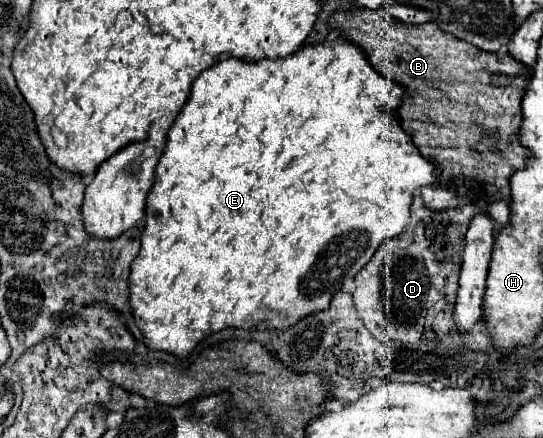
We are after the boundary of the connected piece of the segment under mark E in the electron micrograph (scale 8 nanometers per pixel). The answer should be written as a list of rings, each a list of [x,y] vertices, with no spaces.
[[[340,38],[332,44],[304,46],[286,58],[250,64],[232,58],[204,70],[192,84],[190,98],[166,134],[166,146],[146,200],[146,220],[140,236],[142,250],[132,260],[130,268],[130,308],[136,326],[144,334],[144,344],[150,350],[164,350],[184,360],[202,338],[224,328],[284,332],[302,318],[326,310],[332,296],[342,288],[342,282],[354,278],[384,240],[398,236],[404,230],[410,220],[412,192],[434,182],[432,164],[420,156],[416,146],[412,146],[412,138],[400,128],[398,118],[392,118],[382,110],[400,106],[402,94],[398,84],[388,82],[388,78],[376,74],[376,70],[364,62],[364,54],[360,54],[356,46],[340,42]]]

